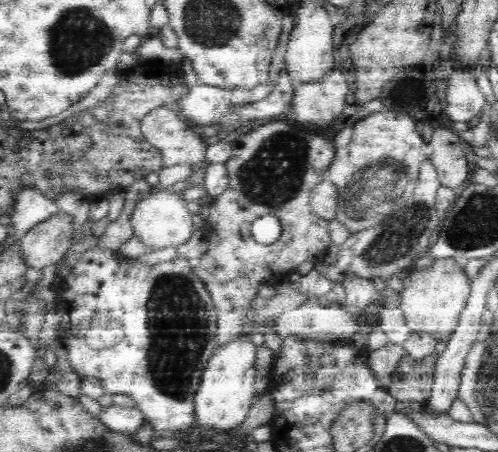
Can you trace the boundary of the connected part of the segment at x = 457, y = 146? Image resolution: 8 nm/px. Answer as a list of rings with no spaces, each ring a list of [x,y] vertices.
[[[438,127],[434,130],[432,140],[432,155],[429,160],[435,167],[441,186],[455,189],[468,178],[468,160],[462,150],[465,143],[459,134],[453,130]]]

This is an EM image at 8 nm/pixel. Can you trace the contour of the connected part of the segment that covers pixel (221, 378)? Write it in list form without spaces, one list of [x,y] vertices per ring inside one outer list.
[[[238,336],[232,342],[216,347],[206,363],[201,383],[194,394],[197,422],[217,432],[236,431],[246,421],[254,403],[256,382],[256,346],[250,336]]]

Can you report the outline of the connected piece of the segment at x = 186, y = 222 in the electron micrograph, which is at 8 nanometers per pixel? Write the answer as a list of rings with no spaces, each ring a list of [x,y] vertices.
[[[150,192],[144,198],[140,196],[139,202],[135,204],[131,217],[132,232],[150,251],[167,246],[177,249],[193,235],[192,218],[187,202],[184,202],[180,192]]]

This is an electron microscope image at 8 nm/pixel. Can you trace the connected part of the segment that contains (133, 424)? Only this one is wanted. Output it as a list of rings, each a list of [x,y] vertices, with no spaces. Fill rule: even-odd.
[[[116,405],[102,407],[99,420],[110,430],[120,434],[135,435],[145,424],[145,415],[139,407],[120,407]]]

